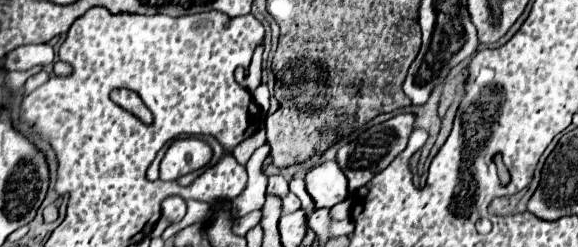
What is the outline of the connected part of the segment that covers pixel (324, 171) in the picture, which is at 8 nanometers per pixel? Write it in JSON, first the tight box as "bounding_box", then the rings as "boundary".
{"bounding_box":[304,160,348,208],"boundary":[[[334,160],[308,170],[304,180],[306,192],[314,200],[314,208],[332,208],[348,194],[346,176],[342,176],[342,170],[338,170],[338,164]]]}

